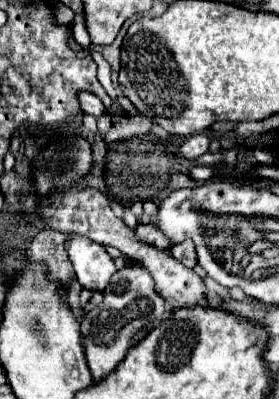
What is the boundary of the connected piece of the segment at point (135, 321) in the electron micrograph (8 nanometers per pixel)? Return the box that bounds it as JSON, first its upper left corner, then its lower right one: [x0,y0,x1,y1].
[81,264,165,382]

